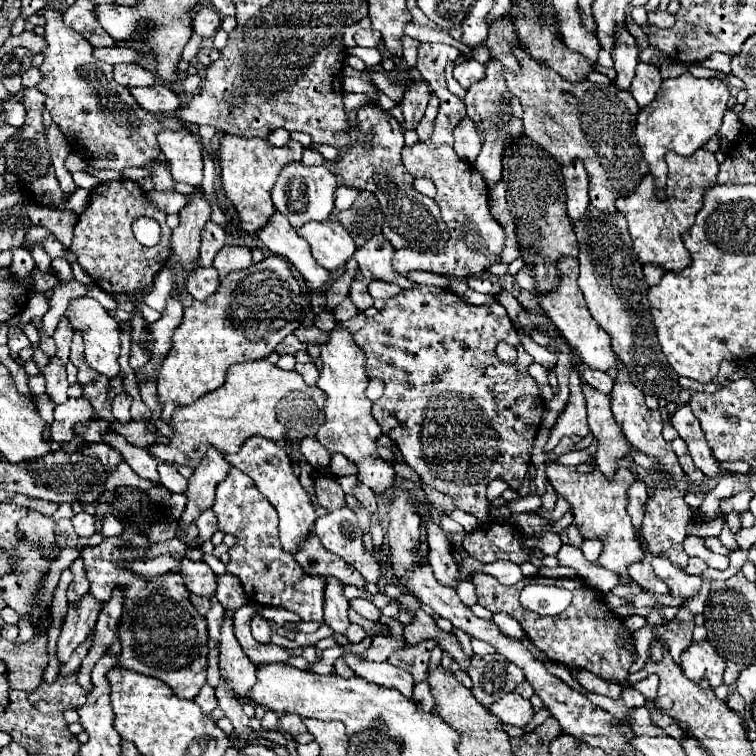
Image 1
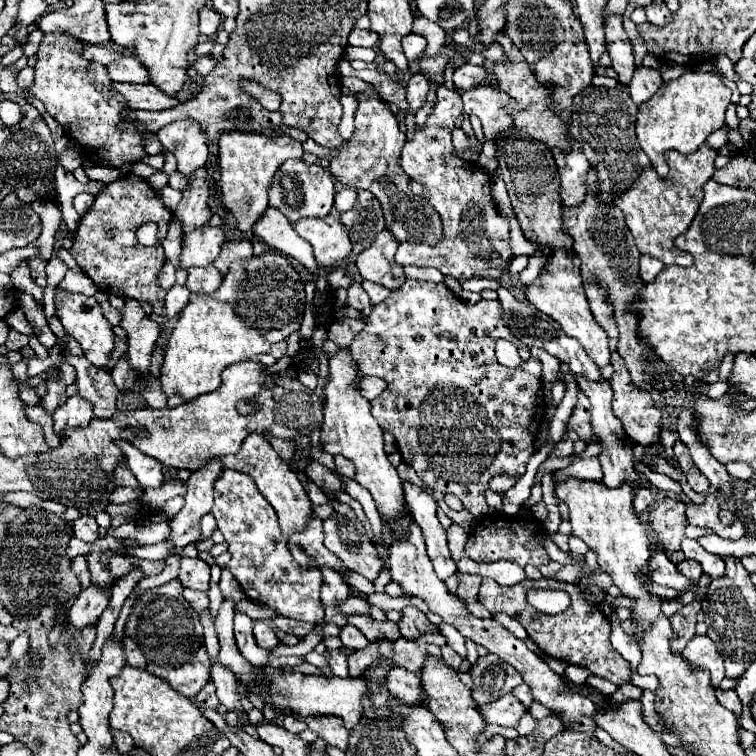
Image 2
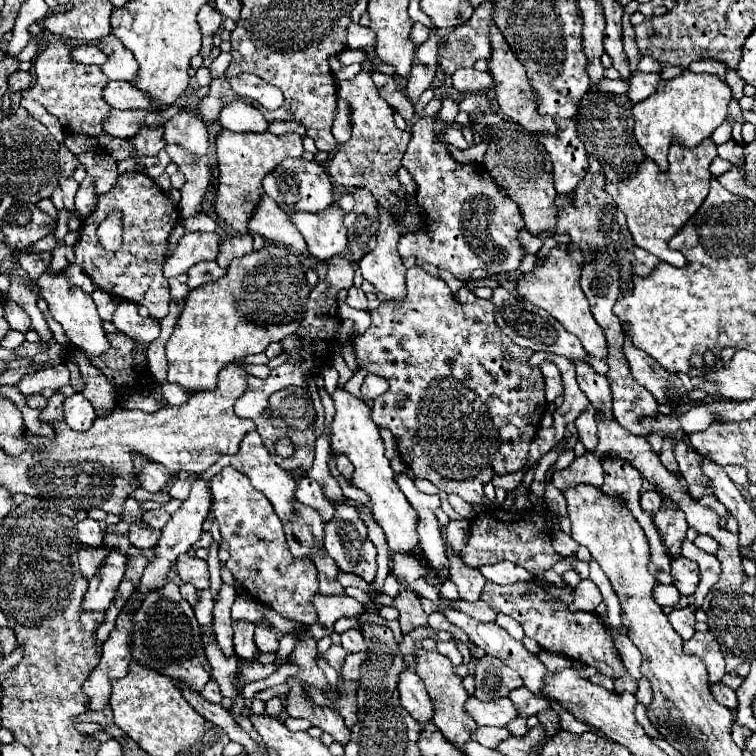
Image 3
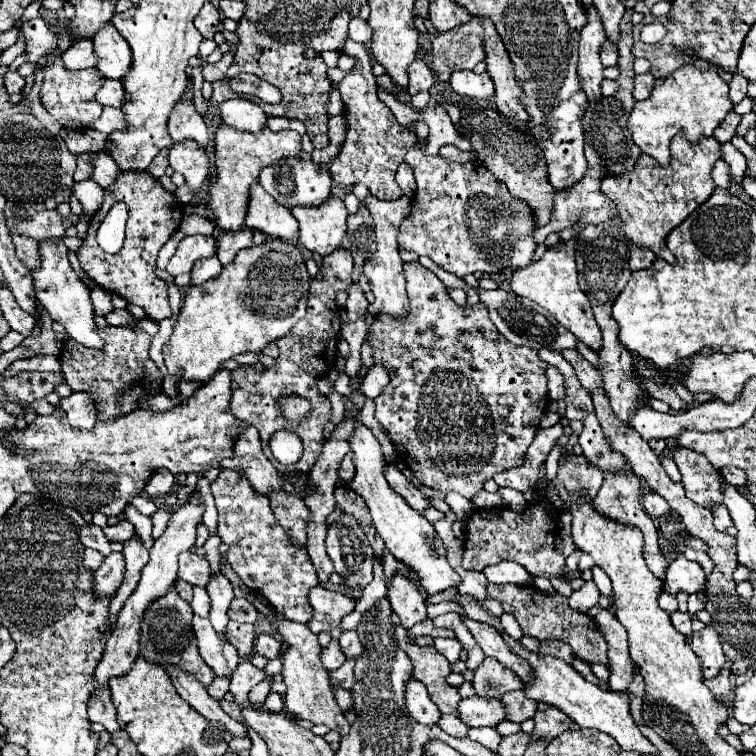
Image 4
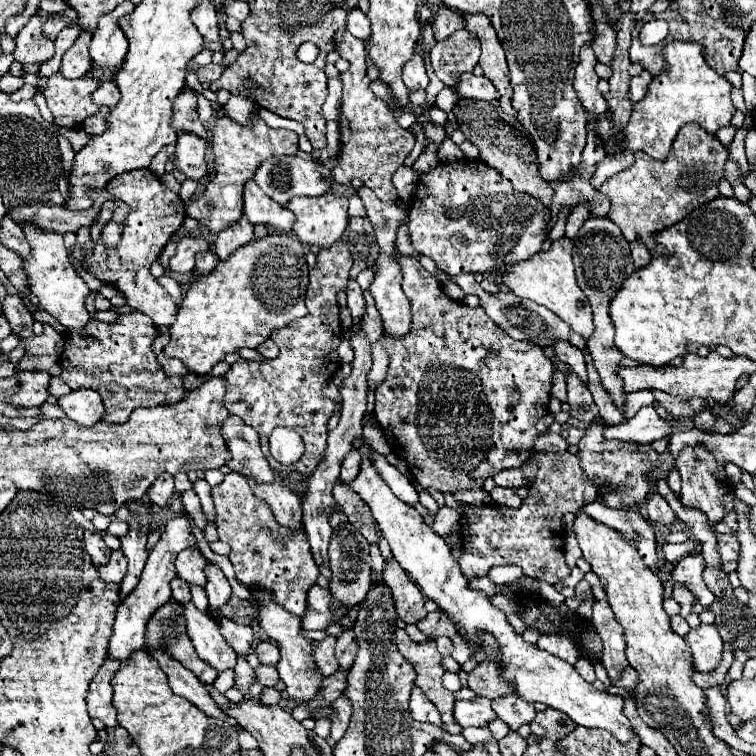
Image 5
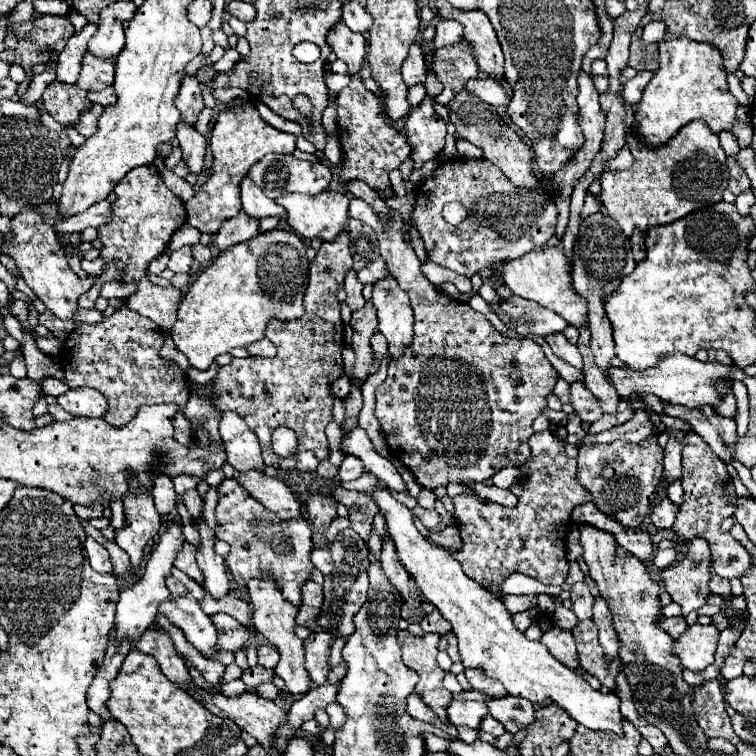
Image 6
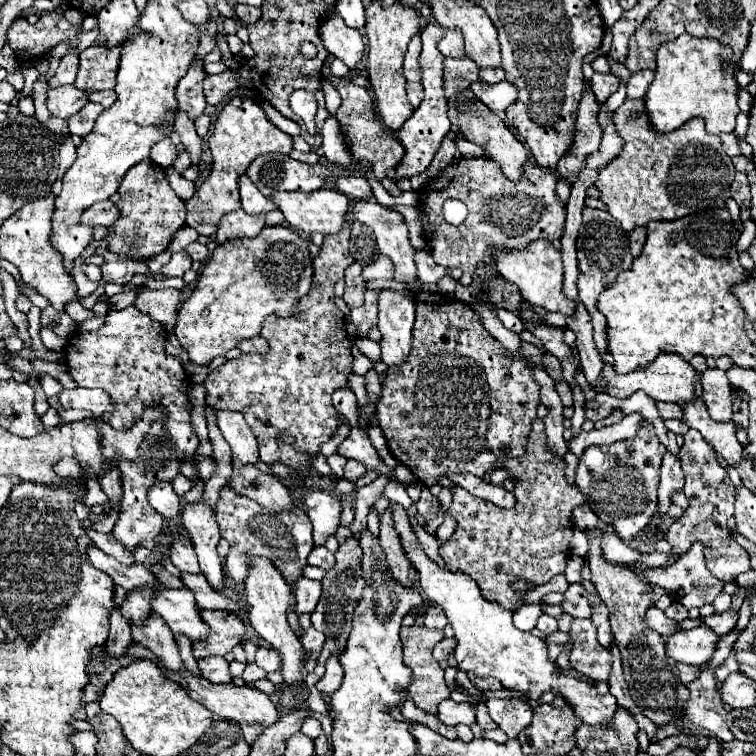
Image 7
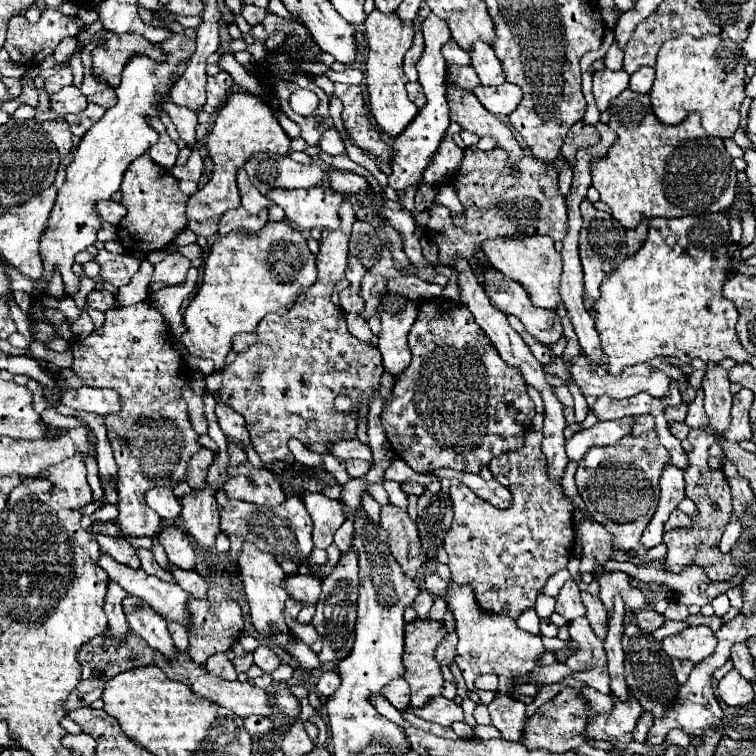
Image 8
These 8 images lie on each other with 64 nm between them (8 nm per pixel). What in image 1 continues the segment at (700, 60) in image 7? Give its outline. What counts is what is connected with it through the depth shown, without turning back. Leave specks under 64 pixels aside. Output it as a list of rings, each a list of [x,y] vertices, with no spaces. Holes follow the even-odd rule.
[[[684,72],[678,78],[664,80],[660,92],[652,100],[650,106],[644,106],[638,114],[636,122],[636,138],[648,160],[650,172],[656,176],[656,188],[664,188],[666,184],[666,152],[674,150],[680,156],[690,156],[698,148],[702,148],[712,136],[720,132],[722,116],[726,114],[726,102],[730,98],[728,86],[718,78],[696,78],[690,72]]]

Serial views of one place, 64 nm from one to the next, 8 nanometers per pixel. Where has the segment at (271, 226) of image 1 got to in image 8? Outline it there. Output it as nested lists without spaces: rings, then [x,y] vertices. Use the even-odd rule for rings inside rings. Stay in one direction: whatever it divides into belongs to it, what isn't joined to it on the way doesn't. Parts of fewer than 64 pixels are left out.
[[[240,168],[238,172],[238,190],[240,190],[240,196],[242,196],[242,206],[250,212],[250,214],[258,214],[262,208],[270,208],[272,202],[262,196],[254,186],[252,182],[248,180],[246,172]]]

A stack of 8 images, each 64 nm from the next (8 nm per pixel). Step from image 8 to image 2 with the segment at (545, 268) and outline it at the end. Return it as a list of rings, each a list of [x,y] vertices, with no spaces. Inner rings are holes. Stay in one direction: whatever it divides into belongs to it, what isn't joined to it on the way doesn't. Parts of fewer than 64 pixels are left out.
[[[560,248],[560,250],[552,252],[548,266],[540,272],[540,276],[532,284],[524,286],[524,292],[526,292],[526,300],[530,304],[534,304],[540,312],[550,314],[562,326],[562,330],[568,332],[570,338],[576,338],[584,346],[584,350],[596,362],[598,368],[610,364],[608,336],[600,328],[600,324],[594,320],[594,316],[588,308],[588,300],[586,300],[586,294],[584,294],[582,282],[580,282],[580,258],[576,256],[574,250]]]

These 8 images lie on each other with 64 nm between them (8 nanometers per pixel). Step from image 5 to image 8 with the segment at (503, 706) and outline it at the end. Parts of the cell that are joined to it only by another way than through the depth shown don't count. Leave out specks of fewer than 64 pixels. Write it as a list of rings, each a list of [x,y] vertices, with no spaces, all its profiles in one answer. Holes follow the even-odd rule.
[[[496,694],[488,710],[492,716],[492,724],[498,728],[504,740],[520,740],[524,724],[526,724],[524,720],[526,704],[524,702],[508,694]]]

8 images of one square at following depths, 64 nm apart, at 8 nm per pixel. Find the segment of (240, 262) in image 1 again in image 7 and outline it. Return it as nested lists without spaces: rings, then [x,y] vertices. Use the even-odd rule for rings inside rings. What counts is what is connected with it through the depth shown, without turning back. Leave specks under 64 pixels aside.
[[[234,210],[234,212],[222,216],[216,238],[218,238],[218,242],[226,242],[234,236],[254,238],[264,228],[264,222],[266,222],[266,214],[250,216],[244,210]]]

